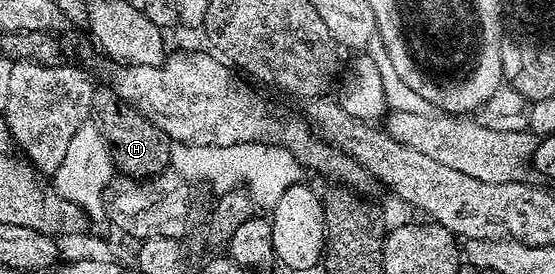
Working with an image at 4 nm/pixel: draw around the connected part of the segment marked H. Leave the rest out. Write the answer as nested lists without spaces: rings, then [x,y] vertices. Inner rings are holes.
[[[92,89],[91,112],[89,120],[101,132],[108,152],[111,153],[111,165],[120,175],[131,180],[142,180],[157,176],[172,165],[171,149],[173,143],[157,124],[153,124],[141,112],[137,112],[127,102],[116,96],[114,89]]]

